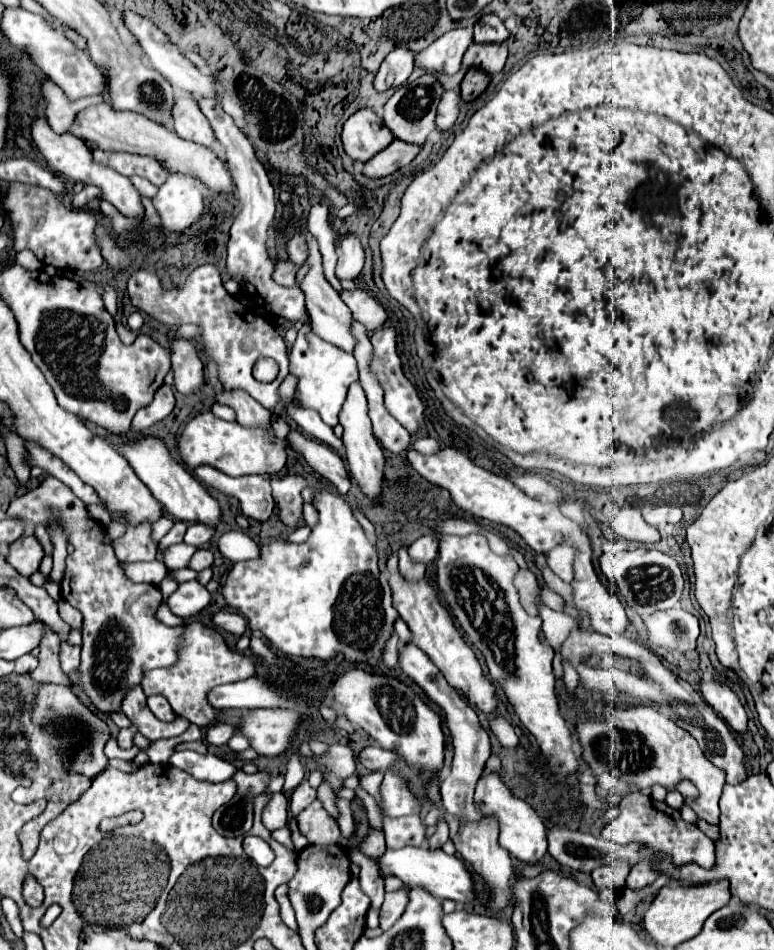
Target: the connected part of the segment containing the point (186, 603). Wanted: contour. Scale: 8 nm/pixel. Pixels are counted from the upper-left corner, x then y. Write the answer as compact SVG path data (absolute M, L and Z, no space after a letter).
M198 581L180 583L180 587L166 601L162 601L162 605L168 605L168 609L182 619L198 615L202 609L206 609L208 603L210 593Z

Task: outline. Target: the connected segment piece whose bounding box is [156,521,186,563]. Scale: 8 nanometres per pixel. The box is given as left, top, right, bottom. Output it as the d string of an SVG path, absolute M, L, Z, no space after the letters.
M176 521L176 525L170 529L170 533L158 543L158 553L156 553L156 561L164 563L164 551L172 545L178 545L184 541L184 533L186 533L186 523Z

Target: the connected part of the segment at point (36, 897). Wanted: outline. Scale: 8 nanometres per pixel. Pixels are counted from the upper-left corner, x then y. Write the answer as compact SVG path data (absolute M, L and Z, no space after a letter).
M26 875L26 879L24 879L22 897L24 897L26 905L30 905L30 907L40 907L40 905L42 905L42 901L44 901L42 887L38 885L38 881L36 881L32 875Z

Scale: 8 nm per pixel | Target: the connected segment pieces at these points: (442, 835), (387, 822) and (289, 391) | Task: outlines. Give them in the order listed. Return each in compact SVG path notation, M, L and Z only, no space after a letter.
M438 821L438 831L428 839L428 847L436 851L436 849L440 849L448 839L450 839L450 835L448 835L448 825L446 825L444 821Z
M382 815L384 821L384 837L388 849L400 847L422 847L426 843L426 825L418 815L388 819Z
M288 375L288 377L286 377L286 381L282 381L282 385L280 385L280 391L278 391L280 395L280 401L273 408L273 414L280 416L284 411L285 406L294 399L296 381L298 381L298 377L294 377L294 375Z

